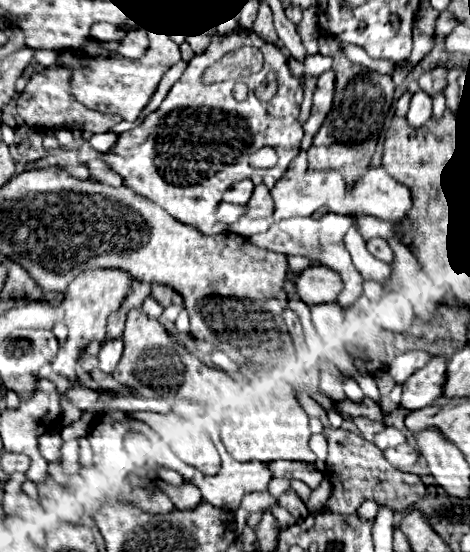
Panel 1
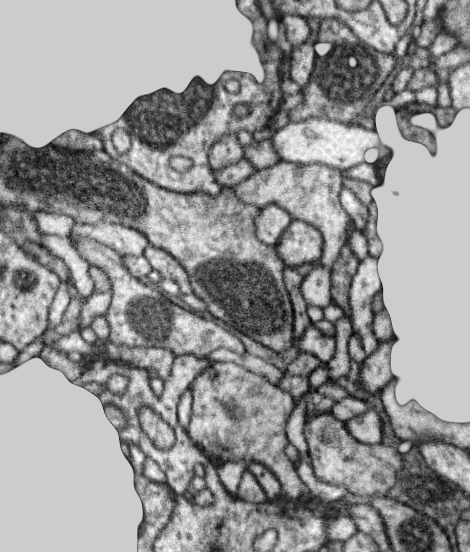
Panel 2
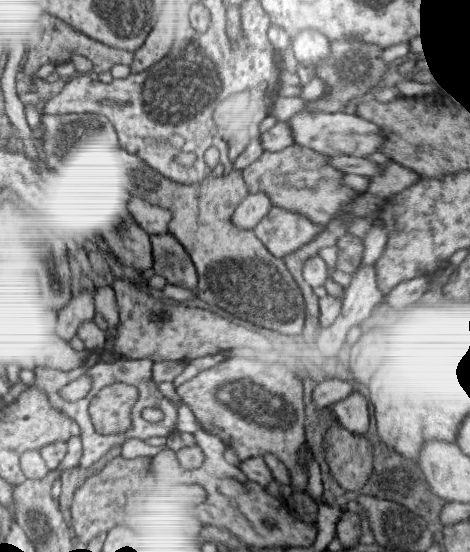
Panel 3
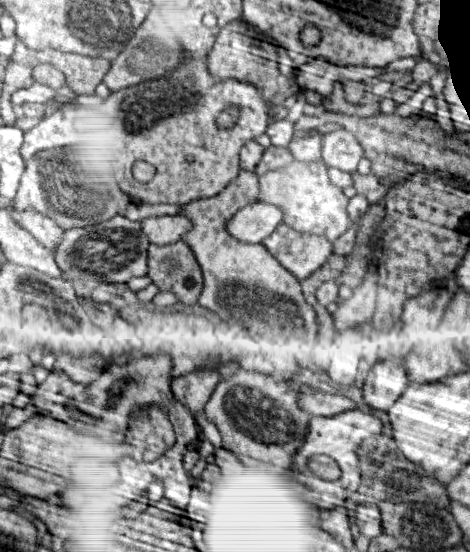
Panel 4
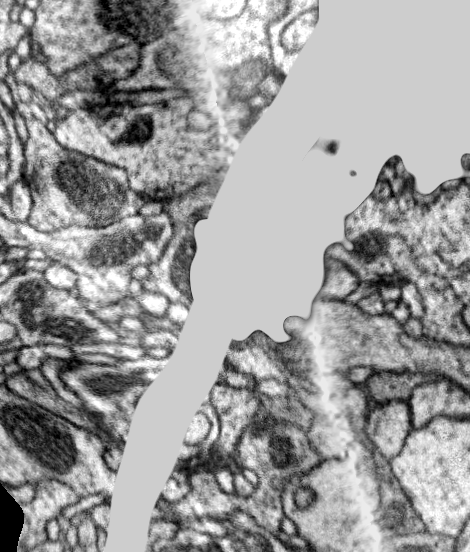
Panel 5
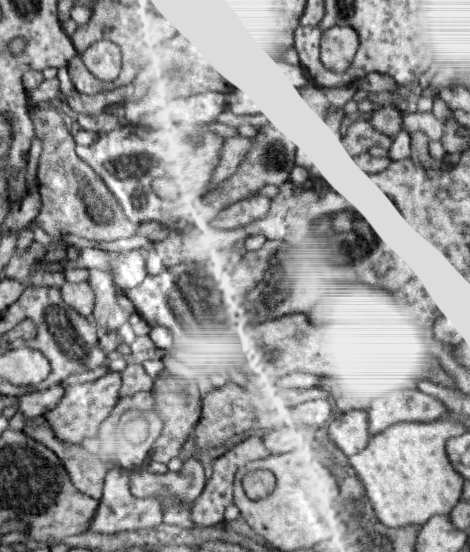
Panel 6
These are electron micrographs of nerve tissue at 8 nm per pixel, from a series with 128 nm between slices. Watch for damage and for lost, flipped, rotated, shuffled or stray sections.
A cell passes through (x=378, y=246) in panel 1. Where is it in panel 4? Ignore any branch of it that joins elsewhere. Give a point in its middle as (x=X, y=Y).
(x=343, y=180)

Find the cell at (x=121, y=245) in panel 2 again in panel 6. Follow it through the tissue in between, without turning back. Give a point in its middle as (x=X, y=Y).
(x=252, y=208)

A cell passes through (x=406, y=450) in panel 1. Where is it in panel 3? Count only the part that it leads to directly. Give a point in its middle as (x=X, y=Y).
(x=354, y=413)

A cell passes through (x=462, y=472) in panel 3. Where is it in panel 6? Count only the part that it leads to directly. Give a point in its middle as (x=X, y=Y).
(x=439, y=542)

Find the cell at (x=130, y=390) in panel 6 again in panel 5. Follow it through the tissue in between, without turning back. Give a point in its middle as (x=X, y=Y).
(x=113, y=410)

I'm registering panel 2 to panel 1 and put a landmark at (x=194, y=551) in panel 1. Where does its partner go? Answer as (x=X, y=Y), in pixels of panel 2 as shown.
(x=151, y=519)

